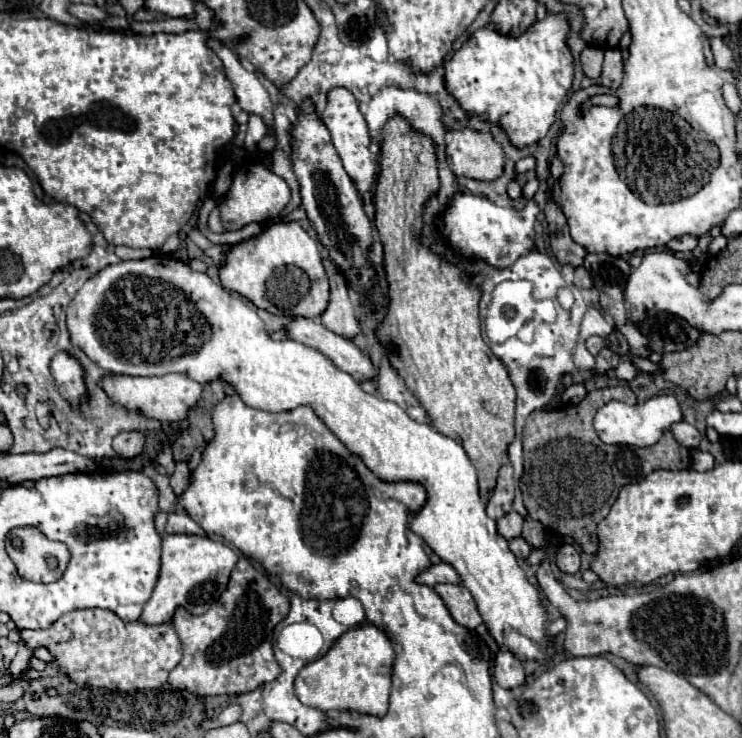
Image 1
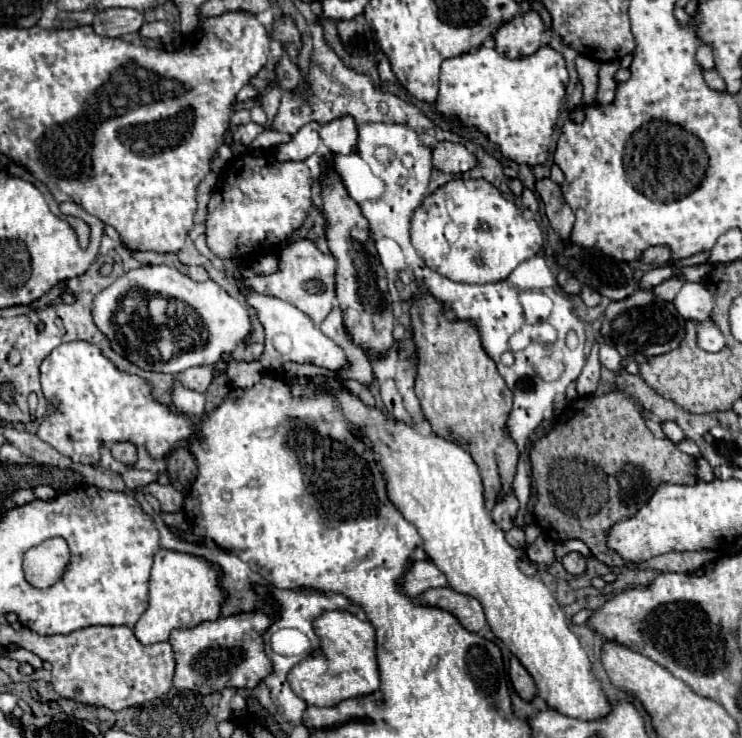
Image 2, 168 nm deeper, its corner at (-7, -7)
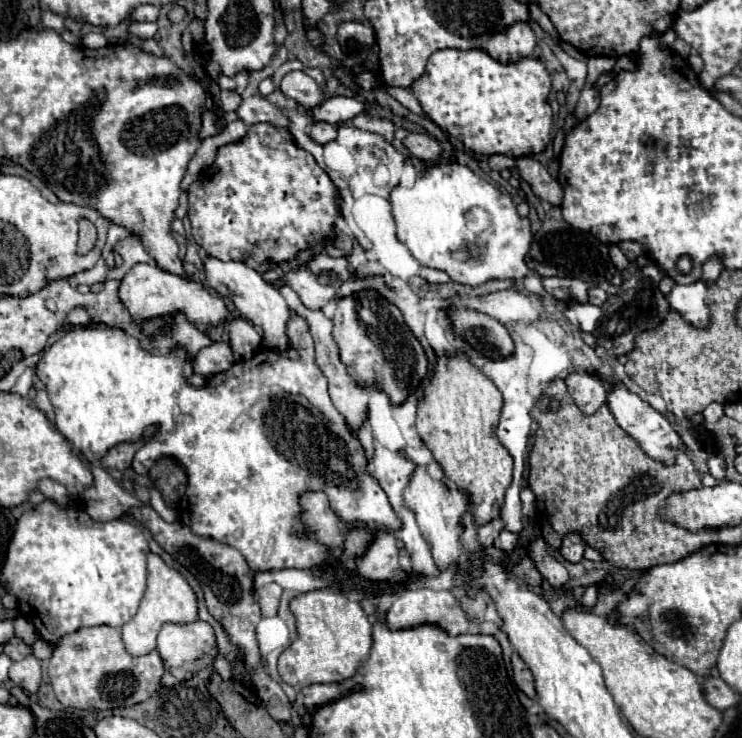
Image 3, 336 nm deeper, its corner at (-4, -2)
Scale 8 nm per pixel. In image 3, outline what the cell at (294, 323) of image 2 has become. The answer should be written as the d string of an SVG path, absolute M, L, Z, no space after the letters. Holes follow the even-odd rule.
M205 257L203 265L205 265L205 275L207 275L209 287L213 287L223 297L229 297L235 303L237 311L247 321L251 321L253 325L261 323L261 329L265 333L263 347L277 347L277 349L291 347L291 343L285 335L285 323L289 321L289 309L287 309L285 299L273 285L265 283L263 277L255 269L247 267L241 261L219 261L215 257Z

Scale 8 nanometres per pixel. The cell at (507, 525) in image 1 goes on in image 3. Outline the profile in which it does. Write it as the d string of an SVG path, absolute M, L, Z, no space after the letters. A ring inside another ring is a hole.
M501 531L501 535L495 539L495 547L501 551L513 551L513 547L517 545L517 535L509 533L509 531Z

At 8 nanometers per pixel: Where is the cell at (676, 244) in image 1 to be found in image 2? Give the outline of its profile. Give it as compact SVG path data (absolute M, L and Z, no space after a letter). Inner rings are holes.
M654 246L654 248L648 248L642 258L642 262L646 264L656 264L656 266L664 266L672 260L672 250L666 248L666 246Z

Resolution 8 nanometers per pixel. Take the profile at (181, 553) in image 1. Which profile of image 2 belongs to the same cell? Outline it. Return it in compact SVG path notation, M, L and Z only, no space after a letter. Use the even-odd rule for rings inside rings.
M160 548L154 556L154 566L152 566L152 574L150 574L150 604L148 610L142 614L142 618L138 620L138 624L134 626L134 634L142 644L154 644L154 642L162 642L168 640L170 632L174 628L192 628L204 620L218 620L220 618L220 610L224 600L228 598L224 586L220 584L222 580L222 568L202 556L194 556L194 554L184 554L184 552L174 552L174 550L166 550Z

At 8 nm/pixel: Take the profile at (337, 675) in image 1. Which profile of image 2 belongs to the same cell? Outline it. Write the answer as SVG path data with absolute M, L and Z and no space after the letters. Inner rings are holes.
M324 612L316 622L316 634L320 636L322 644L320 650L302 660L298 666L294 666L288 674L288 682L298 698L304 698L308 706L334 706L340 704L342 700L356 698L356 696L368 696L374 694L380 688L380 670L378 670L378 660L376 660L376 630L370 622L358 620L350 612Z

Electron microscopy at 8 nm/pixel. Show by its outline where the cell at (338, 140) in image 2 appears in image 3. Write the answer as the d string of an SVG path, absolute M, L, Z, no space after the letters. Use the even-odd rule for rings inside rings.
M317 121L317 123L313 123L309 137L311 137L315 143L321 143L321 145L323 145L323 143L333 141L333 139L337 137L337 127L335 127L335 125L329 125L329 123L325 123L325 121Z

